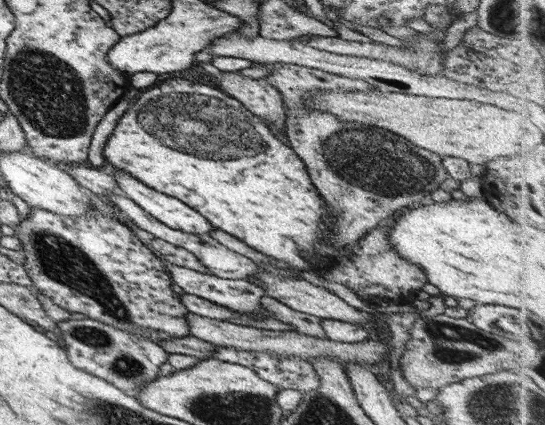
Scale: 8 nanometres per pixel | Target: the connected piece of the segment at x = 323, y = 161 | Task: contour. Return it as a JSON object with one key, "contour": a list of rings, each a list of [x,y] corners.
{"contour":[[[257,63],[257,65],[269,68],[268,76],[263,79],[278,91],[283,107],[286,108],[284,136],[289,140],[289,147],[294,154],[306,166],[312,186],[318,190],[320,198],[330,206],[336,218],[334,230],[330,230],[335,249],[348,247],[357,242],[358,238],[362,238],[376,226],[378,218],[384,220],[388,216],[394,216],[396,210],[427,201],[430,192],[439,188],[439,184],[447,179],[448,174],[437,154],[413,145],[389,130],[357,122],[339,121],[338,118],[333,117],[333,114],[326,111],[308,110],[304,106],[305,98],[315,94],[319,89],[341,90],[342,92],[373,90],[374,88],[367,82],[292,63]]]}

